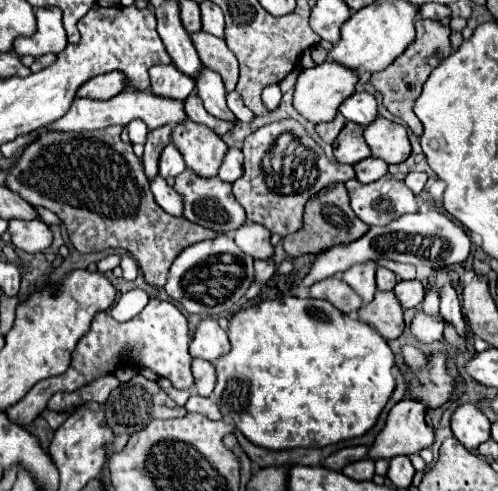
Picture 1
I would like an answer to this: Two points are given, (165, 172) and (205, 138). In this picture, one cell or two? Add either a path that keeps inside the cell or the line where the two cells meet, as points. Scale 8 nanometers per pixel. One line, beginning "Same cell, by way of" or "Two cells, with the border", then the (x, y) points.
Two cells, with the border (171, 143), (174, 143), (176, 145), (176, 148), (178, 148), (178, 150), (180, 151), (180, 154), (182, 154), (187, 169)

